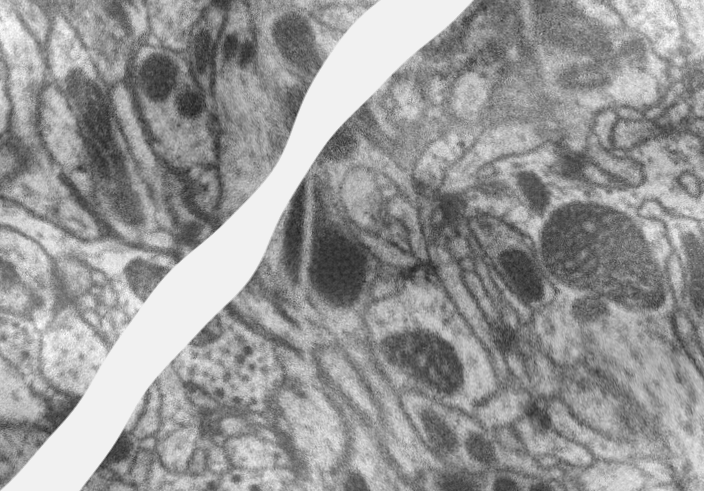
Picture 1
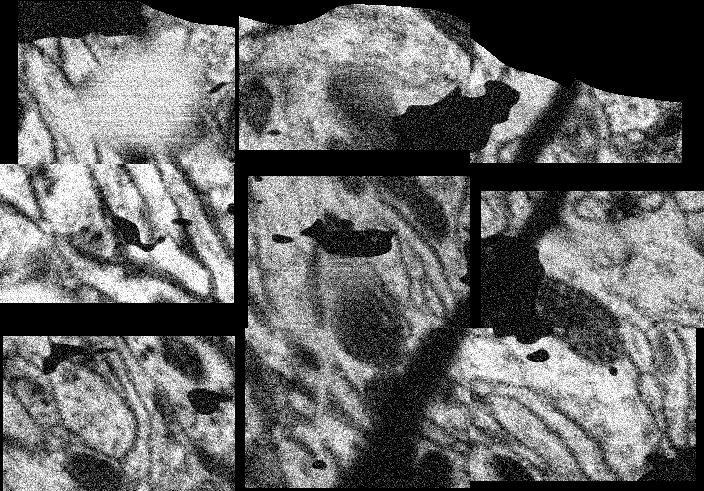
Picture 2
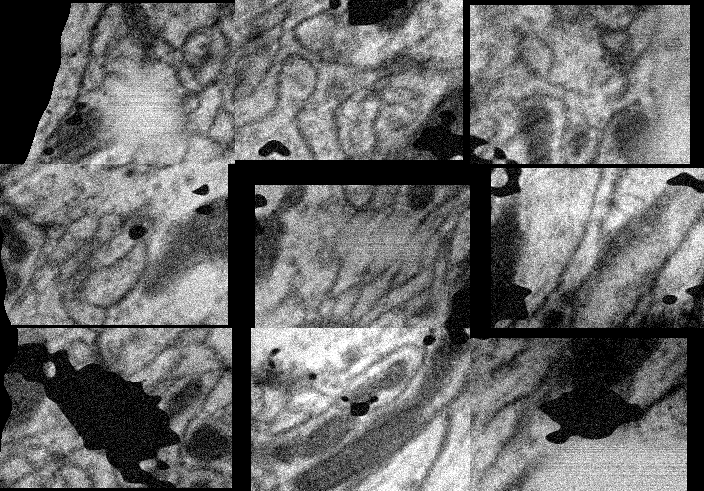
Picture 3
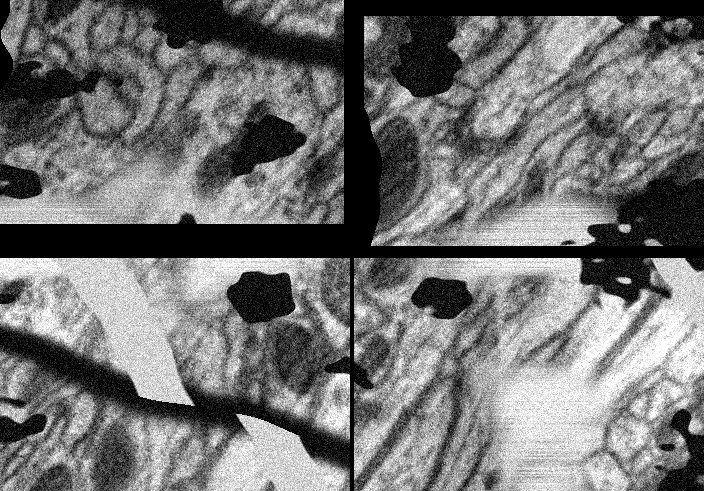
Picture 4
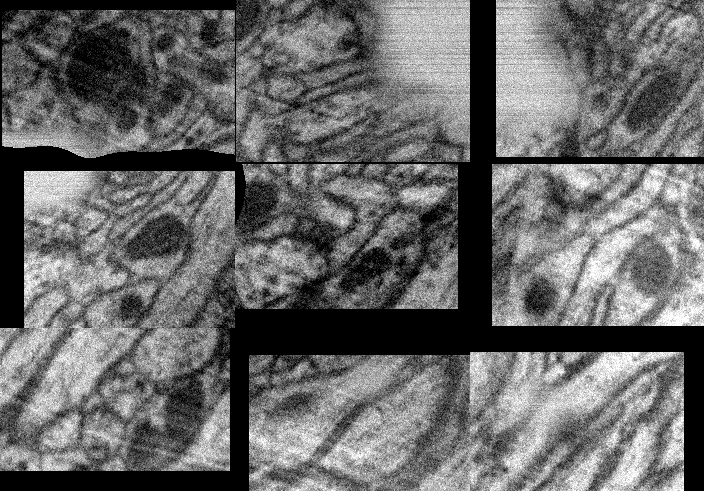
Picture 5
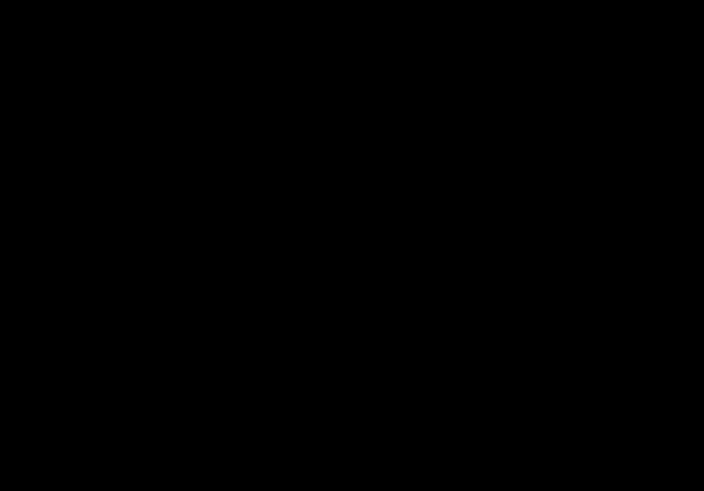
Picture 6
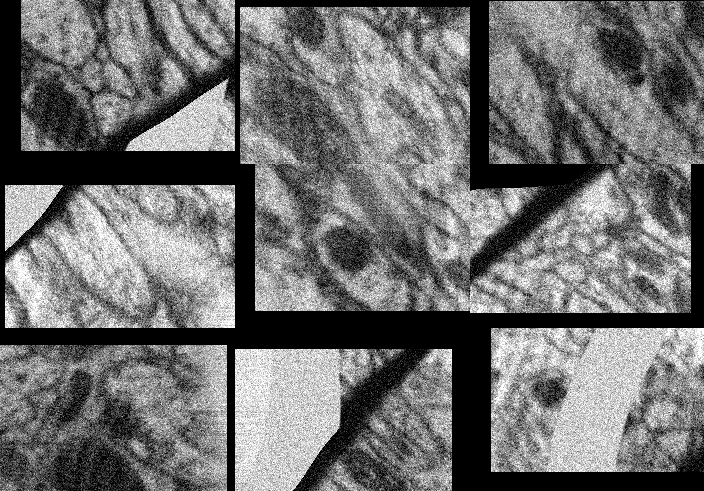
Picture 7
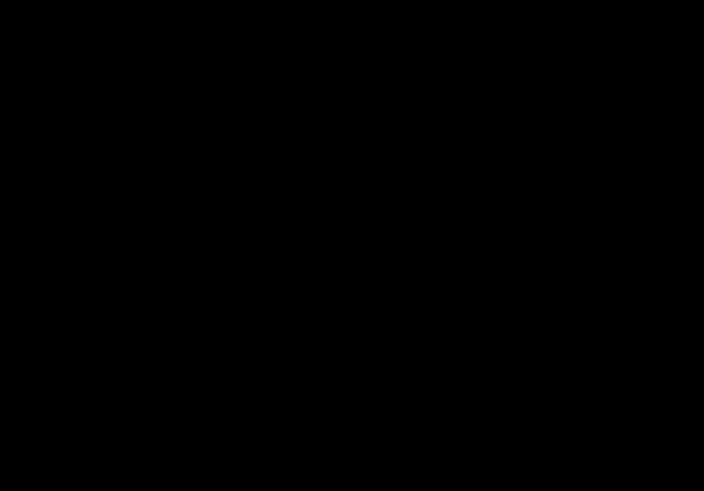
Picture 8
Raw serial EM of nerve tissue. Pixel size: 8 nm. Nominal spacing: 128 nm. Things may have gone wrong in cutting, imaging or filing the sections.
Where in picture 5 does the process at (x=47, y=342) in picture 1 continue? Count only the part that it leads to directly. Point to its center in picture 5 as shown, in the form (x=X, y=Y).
(x=188, y=341)

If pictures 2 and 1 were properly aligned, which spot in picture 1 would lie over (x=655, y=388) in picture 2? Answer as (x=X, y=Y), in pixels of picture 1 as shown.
(x=691, y=315)

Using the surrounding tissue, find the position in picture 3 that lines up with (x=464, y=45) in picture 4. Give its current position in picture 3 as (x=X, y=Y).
(x=94, y=267)

